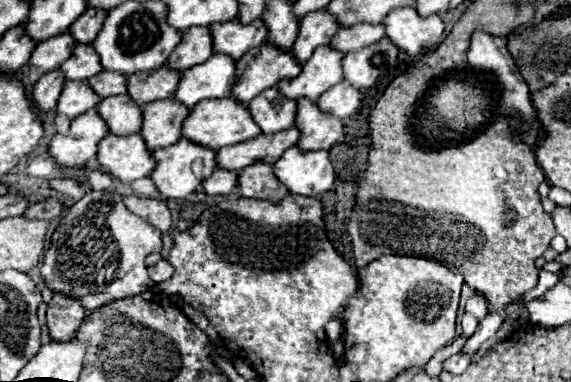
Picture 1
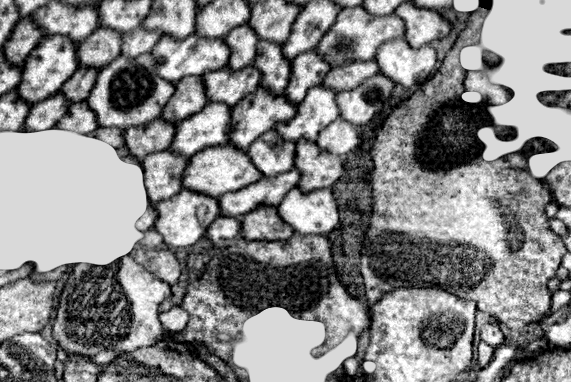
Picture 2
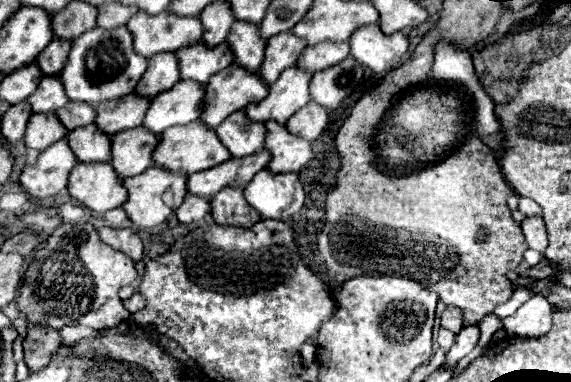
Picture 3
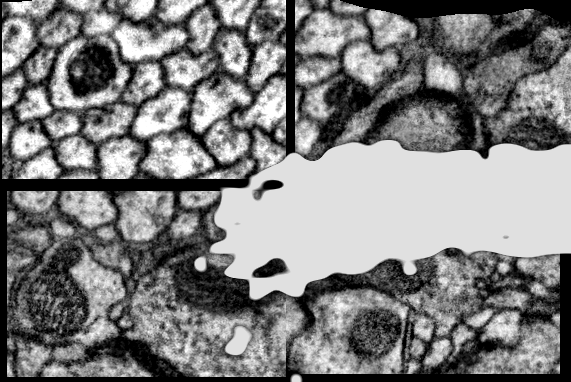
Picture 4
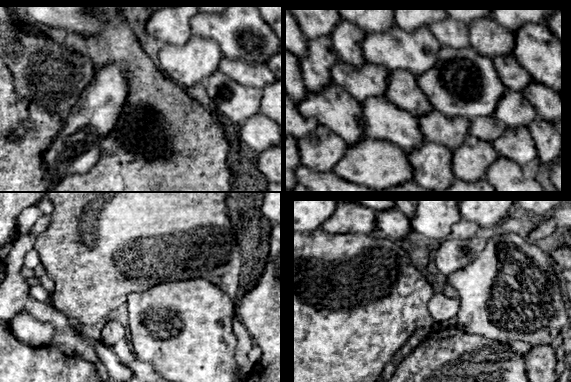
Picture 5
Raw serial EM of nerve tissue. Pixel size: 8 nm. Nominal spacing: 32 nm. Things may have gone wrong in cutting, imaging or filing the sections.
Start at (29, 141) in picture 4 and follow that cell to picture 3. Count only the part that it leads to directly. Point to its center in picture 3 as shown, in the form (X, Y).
(44, 130)

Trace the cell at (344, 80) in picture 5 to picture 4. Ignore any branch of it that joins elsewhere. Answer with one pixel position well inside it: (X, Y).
(183, 71)

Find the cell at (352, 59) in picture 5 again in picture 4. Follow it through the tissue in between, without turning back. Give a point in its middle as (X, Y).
(202, 27)

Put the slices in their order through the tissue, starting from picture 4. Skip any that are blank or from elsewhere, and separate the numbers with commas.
4, 3, 1, 2, 5

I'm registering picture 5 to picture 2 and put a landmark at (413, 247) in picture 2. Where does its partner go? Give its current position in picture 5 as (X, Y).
(187, 239)

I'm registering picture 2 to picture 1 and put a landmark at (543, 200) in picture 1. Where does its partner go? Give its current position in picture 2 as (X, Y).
(549, 220)

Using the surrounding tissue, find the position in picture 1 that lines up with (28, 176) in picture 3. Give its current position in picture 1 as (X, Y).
(59, 142)

